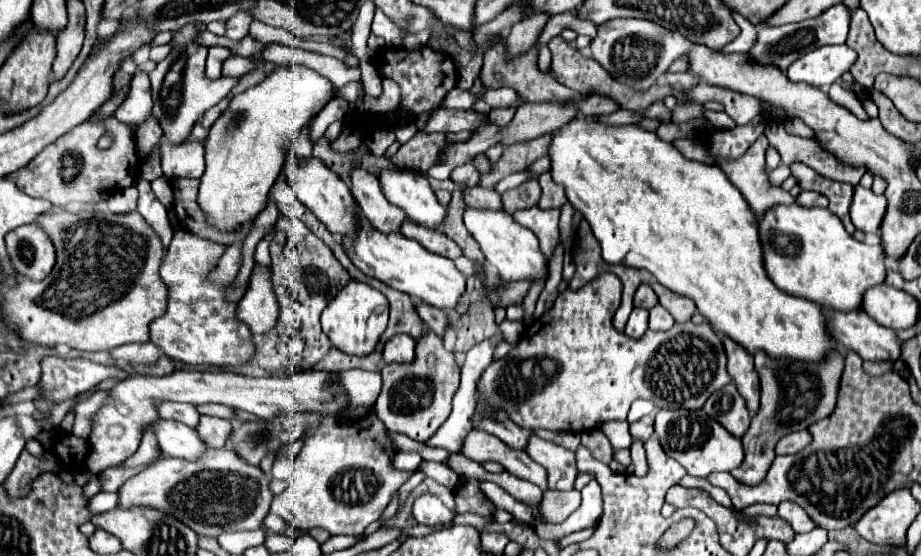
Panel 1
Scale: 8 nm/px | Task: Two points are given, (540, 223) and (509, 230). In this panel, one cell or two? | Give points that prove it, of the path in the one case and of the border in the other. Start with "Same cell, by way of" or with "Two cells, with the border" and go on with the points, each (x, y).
Two cells, with the border (512, 214), (513, 219), (519, 225), (535, 232), (539, 240), (541, 253), (545, 256), (546, 264), (548, 264)

